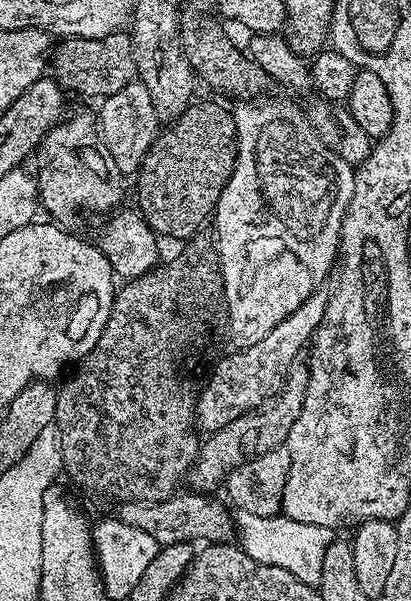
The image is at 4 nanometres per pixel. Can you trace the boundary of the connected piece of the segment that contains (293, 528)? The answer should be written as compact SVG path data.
M240 511L234 519L238 528L239 546L254 561L267 567L286 569L286 573L294 573L298 581L319 584L322 577L322 559L326 557L326 549L332 544L334 531L322 525L306 525L302 521L287 519L283 513L270 517L258 517L258 513Z

